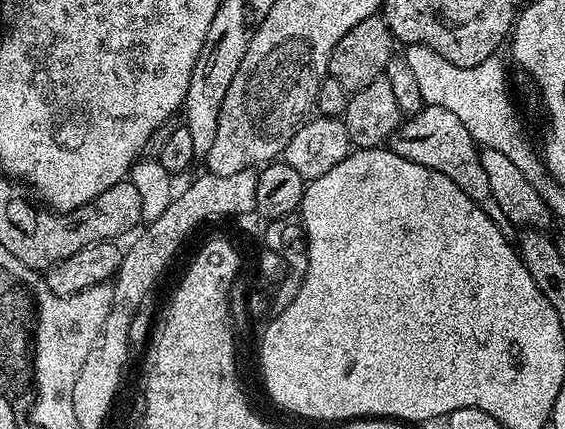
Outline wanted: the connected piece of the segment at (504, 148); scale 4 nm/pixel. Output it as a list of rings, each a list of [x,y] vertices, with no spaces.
[[[424,44],[410,45],[405,55],[413,75],[417,77],[424,105],[432,104],[441,106],[441,110],[452,111],[464,123],[479,147],[498,150],[507,155],[520,172],[549,171],[542,155],[536,149],[533,150],[523,134],[511,106],[511,96],[507,93],[507,72],[498,55],[490,56],[485,62],[481,62],[481,66],[472,68],[453,66],[453,62],[441,58],[441,54]]]

